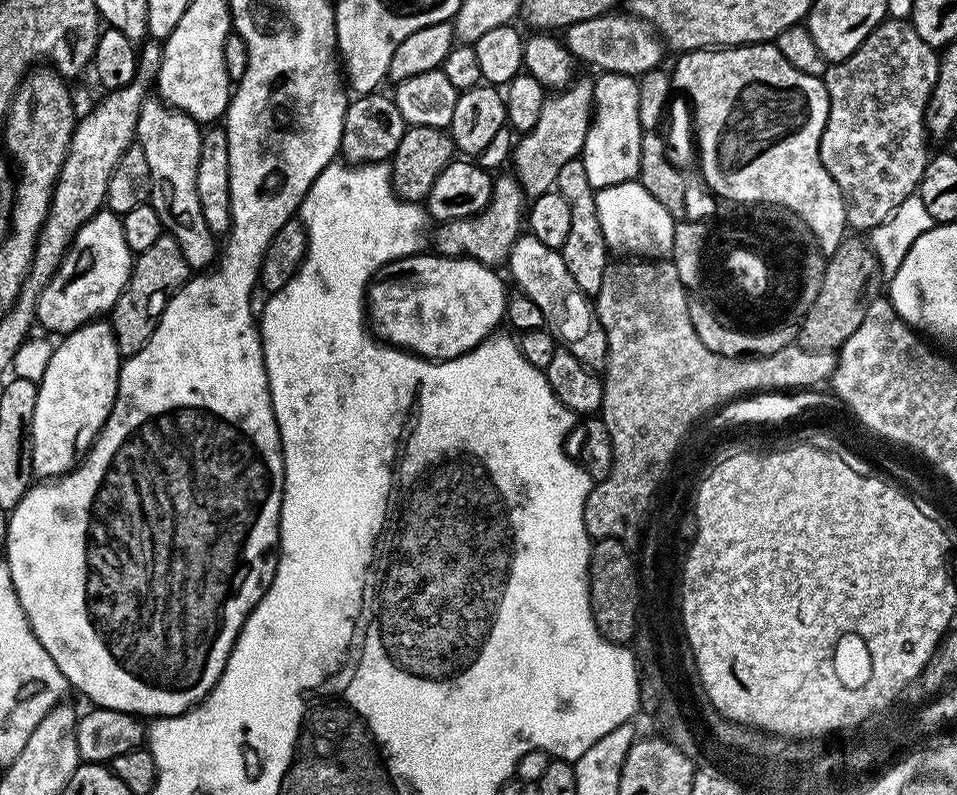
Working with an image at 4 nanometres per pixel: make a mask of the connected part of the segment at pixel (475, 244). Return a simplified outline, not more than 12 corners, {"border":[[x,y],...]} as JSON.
{"border":[[497,175],[476,216],[445,220],[442,256],[500,266],[522,235],[524,187]]}

